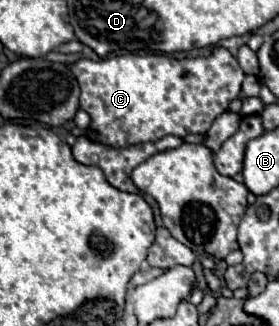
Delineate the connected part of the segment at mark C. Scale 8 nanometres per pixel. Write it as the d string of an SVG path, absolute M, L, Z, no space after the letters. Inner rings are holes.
M217 46L209 56L181 60L169 58L166 54L137 56L134 53L112 53L99 60L81 58L73 64L71 72L81 86L81 108L91 116L91 128L99 132L97 142L113 148L153 142L167 134L179 138L185 138L187 134L205 134L211 128L213 120L221 116L229 108L231 100L239 96L241 82L245 78L243 70L237 64L237 58L221 46Z

